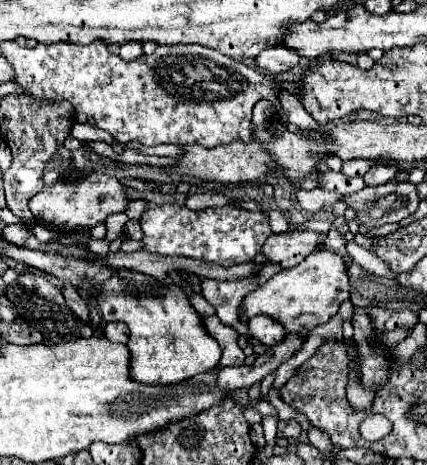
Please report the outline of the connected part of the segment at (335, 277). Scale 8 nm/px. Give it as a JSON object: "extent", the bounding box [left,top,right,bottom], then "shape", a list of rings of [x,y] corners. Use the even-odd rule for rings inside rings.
{"extent":[238,249,348,335],"shape":[[[316,249],[300,265],[292,269],[282,269],[272,279],[262,283],[258,289],[250,291],[242,299],[238,313],[244,315],[246,319],[264,313],[274,321],[278,321],[286,329],[286,333],[308,335],[308,331],[312,331],[316,325],[330,321],[338,313],[342,301],[346,299],[348,299],[348,281],[342,257],[338,257],[338,253],[330,253],[328,249]]]}

